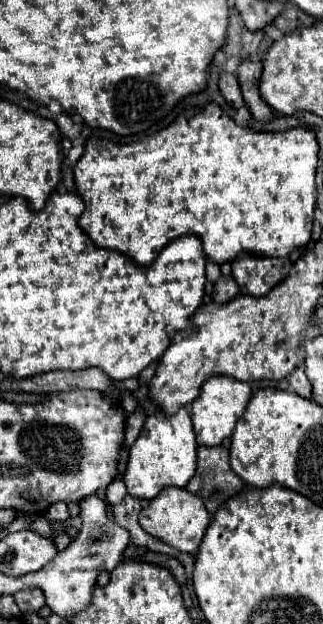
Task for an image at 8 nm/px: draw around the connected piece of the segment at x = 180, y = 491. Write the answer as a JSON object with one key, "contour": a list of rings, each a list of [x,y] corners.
{"contour":[[[184,488],[162,490],[158,494],[158,498],[150,500],[140,512],[140,526],[148,534],[152,534],[154,538],[160,538],[168,546],[172,546],[180,552],[188,552],[188,554],[198,552],[198,546],[206,534],[208,524],[210,524],[210,514],[204,510],[204,504],[200,502],[200,498],[196,498],[194,494],[190,494]]]}

